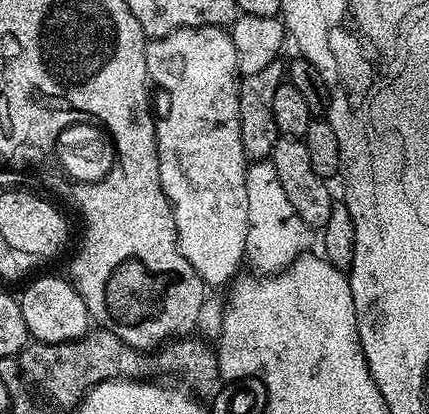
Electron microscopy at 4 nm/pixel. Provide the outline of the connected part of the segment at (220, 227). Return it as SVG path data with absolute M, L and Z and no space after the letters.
M217 25L178 29L147 44L146 72L170 96L166 114L156 121L156 139L160 183L174 212L178 250L206 286L225 286L245 258L248 231L248 162L240 143L236 47L229 32Z

